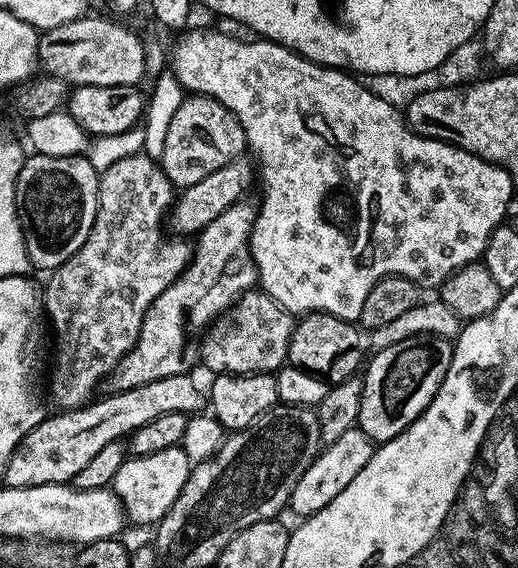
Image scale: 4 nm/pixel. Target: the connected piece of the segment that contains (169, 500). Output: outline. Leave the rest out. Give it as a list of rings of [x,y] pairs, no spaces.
[[[179,445],[162,449],[156,453],[131,455],[124,460],[117,471],[113,490],[119,496],[126,513],[126,520],[132,525],[154,526],[173,507],[191,477],[193,463]]]

